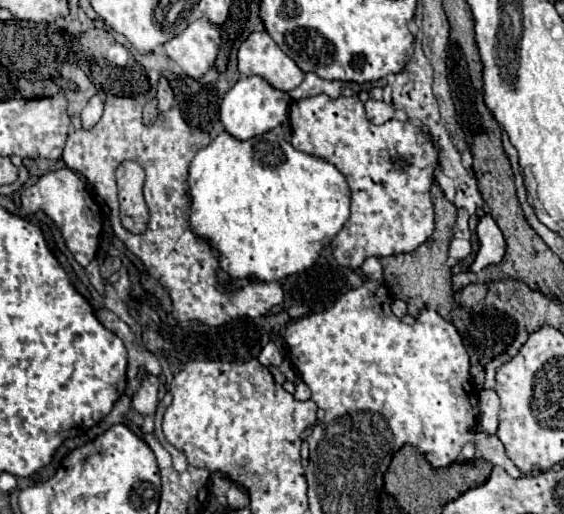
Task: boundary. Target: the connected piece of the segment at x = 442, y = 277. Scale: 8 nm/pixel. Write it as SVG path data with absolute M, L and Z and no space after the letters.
M437 183L431 185L431 199L433 199L433 207L435 207L435 233L423 245L419 245L419 249L415 249L415 251L381 257L379 261L383 265L385 283L391 291L393 291L393 285L397 285L405 297L419 297L425 303L425 307L435 309L439 315L447 317L457 309L457 303L451 293L451 267L447 267L447 247L453 237L457 209L451 201L445 199L445 195Z

